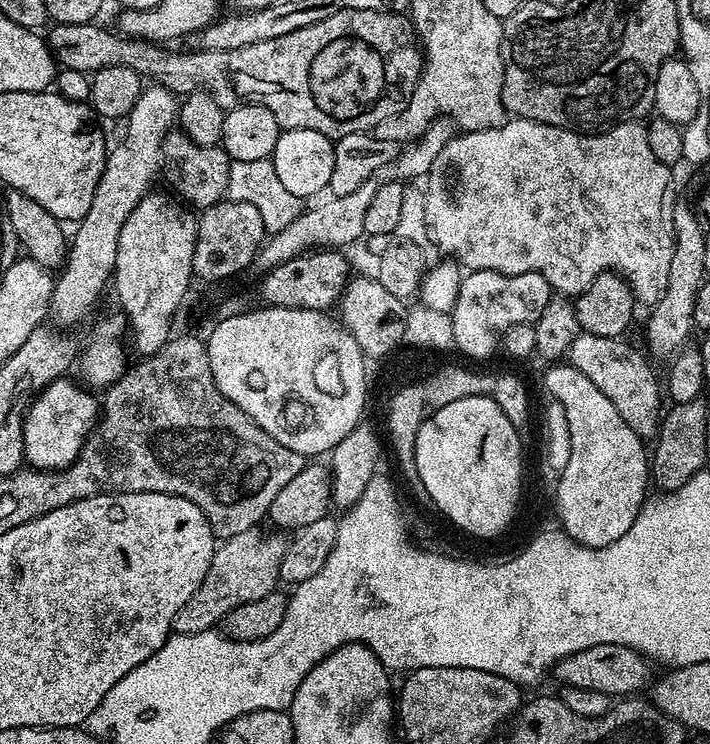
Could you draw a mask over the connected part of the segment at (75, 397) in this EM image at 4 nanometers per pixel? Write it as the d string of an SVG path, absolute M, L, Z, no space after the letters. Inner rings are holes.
M69 378L52 381L37 392L24 416L24 458L31 467L41 470L69 468L76 461L88 437L92 435L102 404L87 387Z

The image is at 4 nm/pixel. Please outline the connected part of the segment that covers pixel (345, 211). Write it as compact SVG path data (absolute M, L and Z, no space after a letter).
M436 118L417 144L410 145L405 152L403 149L392 163L382 166L382 170L378 170L376 175L362 182L362 186L358 186L354 194L332 196L325 204L316 204L313 208L311 205L301 212L298 218L294 218L294 222L290 222L286 230L271 233L256 253L254 268L257 268L257 273L266 273L290 258L305 255L309 250L340 250L345 244L359 241L365 235L366 210L370 209L380 186L392 181L409 182L408 180L414 179L415 176L427 177L429 170L434 166L434 158L438 158L438 154L442 154L442 150L451 142L452 137L457 135L458 128L451 124L453 121L444 119L448 118Z

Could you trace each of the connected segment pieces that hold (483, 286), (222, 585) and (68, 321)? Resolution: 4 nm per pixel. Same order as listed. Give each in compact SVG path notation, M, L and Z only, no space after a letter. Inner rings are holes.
M494 270L469 271L460 281L458 298L450 313L455 351L472 360L484 360L494 355L512 326L535 325L553 297L552 287L537 272L498 274Z
M260 530L243 532L223 541L212 556L210 570L206 578L194 590L190 602L178 610L172 623L179 634L194 635L196 632L207 632L215 629L224 619L224 615L246 602L254 602L258 598L266 598L266 594L277 591L281 583L280 567L283 551L272 545L271 540L263 536Z
M153 83L148 87L141 91L138 102L134 102L126 117L128 129L125 130L120 145L109 151L98 190L94 190L94 202L90 202L90 210L86 210L86 214L75 225L76 233L71 233L70 236L67 261L59 273L61 276L55 277L50 320L61 329L75 329L75 324L103 294L108 279L113 279L118 258L118 236L122 234L130 212L153 187L152 179L155 178L156 171L161 171L164 139L173 131L178 120L178 96L163 84Z

